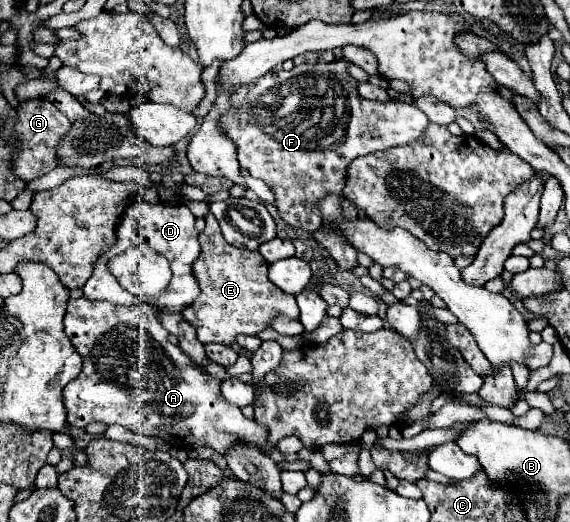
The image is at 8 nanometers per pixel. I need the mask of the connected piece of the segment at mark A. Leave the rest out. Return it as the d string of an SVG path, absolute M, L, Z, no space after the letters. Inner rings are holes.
M86 297L70 299L64 315L64 329L82 357L82 373L64 387L64 403L70 425L84 429L94 421L104 425L118 423L144 437L160 437L176 447L210 447L220 455L226 455L236 443L246 443L266 453L274 463L284 463L284 455L278 447L268 443L266 427L258 425L254 419L246 419L236 405L230 405L222 397L222 381L214 375L202 373L202 369L194 369L194 361L190 361L180 347L168 343L168 331L160 325L152 305L138 303L120 307L110 301L90 301Z

